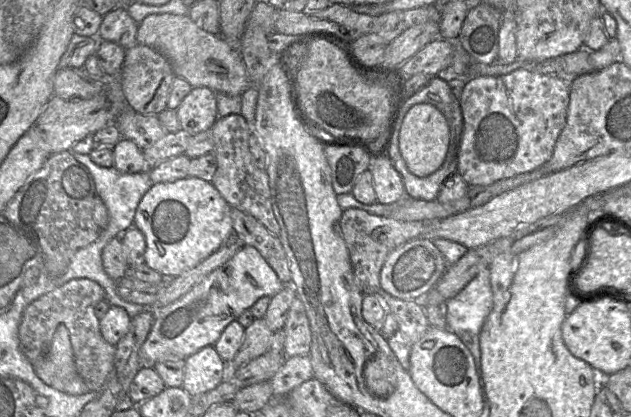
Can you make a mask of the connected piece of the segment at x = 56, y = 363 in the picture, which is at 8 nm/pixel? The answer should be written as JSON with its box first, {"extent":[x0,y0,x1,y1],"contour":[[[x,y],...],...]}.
{"extent":[33,324,89,395],"contour":[[[60,324],[57,327],[47,355],[40,363],[35,363],[33,368],[37,376],[45,384],[58,391],[70,395],[81,395],[89,392],[87,385],[77,373],[69,331],[63,324]]]}

